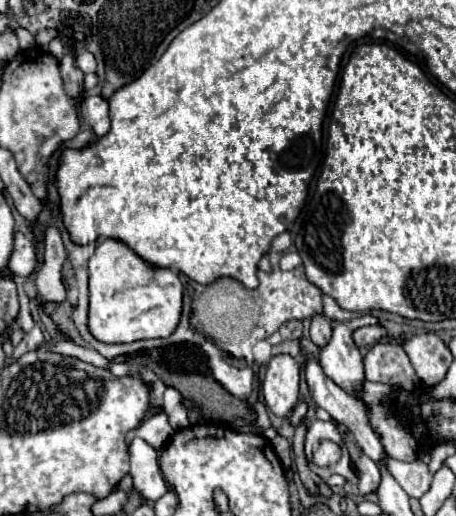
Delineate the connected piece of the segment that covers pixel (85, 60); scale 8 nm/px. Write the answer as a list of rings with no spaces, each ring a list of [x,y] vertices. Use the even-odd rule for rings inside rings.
[[[83,50],[83,52],[75,58],[75,66],[77,66],[79,70],[83,70],[83,74],[91,74],[91,72],[95,72],[97,62],[95,62],[95,58],[93,58],[91,52]]]

